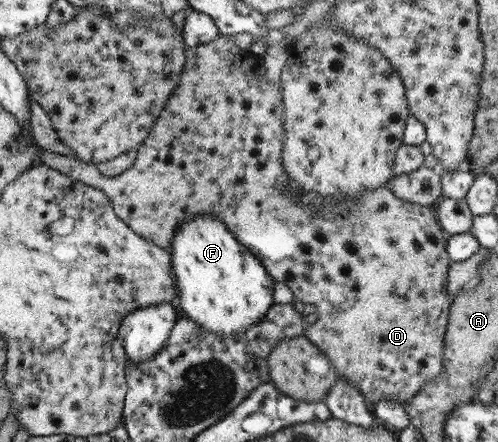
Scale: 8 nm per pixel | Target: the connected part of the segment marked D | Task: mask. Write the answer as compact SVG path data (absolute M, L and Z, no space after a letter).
M220 33L214 39L208 41L208 43L185 48L184 57L185 63L181 68L181 77L178 81L178 86L174 89L169 101L164 105L162 113L156 117L156 122L150 129L148 136L137 147L134 163L132 166L128 166L126 171L114 177L104 176L94 168L92 163L85 164L78 159L51 151L42 152L40 163L46 165L46 167L50 167L50 169L60 171L62 175L68 175L74 181L80 181L80 183L102 191L118 219L121 219L136 235L142 237L142 239L167 251L169 251L170 241L174 237L176 227L186 217L192 219L196 215L214 215L216 219L220 219L226 225L226 229L234 235L234 239L237 239L238 243L242 243L248 251L254 254L254 257L260 261L264 269L268 272L268 275L275 282L288 286L293 293L293 297L303 304L309 303L310 305L314 305L316 308L315 312L319 315L318 319L305 327L303 337L308 342L314 343L316 348L329 359L337 376L344 379L344 381L348 381L348 383L352 383L352 387L354 385L358 387L358 393L362 395L362 399L364 399L366 405L370 405L370 408L372 408L382 399L388 399L388 401L394 401L394 403L406 403L408 399L412 399L426 383L430 383L442 371L444 331L446 331L448 307L450 307L450 299L446 293L446 273L452 262L448 258L445 250L447 235L438 225L435 214L430 212L428 206L420 206L398 199L388 189L388 183L378 186L374 190L364 190L360 197L335 198L332 195L323 197L321 201L325 202L325 207L321 207L319 210L310 211L306 206L299 205L297 199L293 199L293 195L289 195L285 191L279 191L282 187L286 187L286 183L291 182L292 194L305 193L284 172L282 158L280 158L282 139L285 138L281 86L279 83L269 83L265 79L260 58L252 54L250 50L241 50L238 46L234 45L234 40L230 36Z

